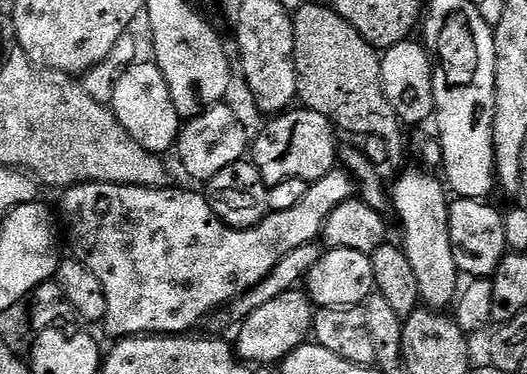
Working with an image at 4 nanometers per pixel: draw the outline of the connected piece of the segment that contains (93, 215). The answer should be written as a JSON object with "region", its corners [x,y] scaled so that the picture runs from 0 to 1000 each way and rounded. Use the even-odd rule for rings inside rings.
{"region":[[[639,444],[632,449],[626,465],[590,484],[579,524],[573,529],[573,540],[550,551],[550,561],[510,567],[495,599],[486,599],[478,610],[435,610],[423,588],[410,580],[406,561],[395,545],[393,521],[385,511],[355,513],[349,503],[326,500],[271,503],[260,492],[142,492],[139,503],[127,505],[116,521],[121,527],[114,535],[110,578],[118,591],[120,628],[123,634],[129,628],[129,652],[137,660],[135,682],[142,693],[152,695],[156,711],[163,711],[163,722],[178,730],[186,743],[186,754],[194,754],[194,775],[201,775],[201,818],[205,821],[201,869],[205,866],[207,882],[214,888],[214,901],[241,904],[247,898],[271,898],[275,893],[362,890],[366,885],[364,874],[378,856],[391,853],[395,834],[421,821],[423,813],[425,821],[438,816],[442,802],[450,802],[452,794],[474,778],[476,770],[490,765],[490,754],[497,754],[497,743],[505,743],[505,733],[512,733],[512,722],[520,722],[520,711],[528,711],[528,701],[535,701],[535,690],[543,690],[543,679],[550,679],[550,668],[605,644],[615,615],[619,583],[626,583],[630,564],[641,551],[649,551],[649,540],[670,532],[672,524],[670,473],[651,447]]]}

